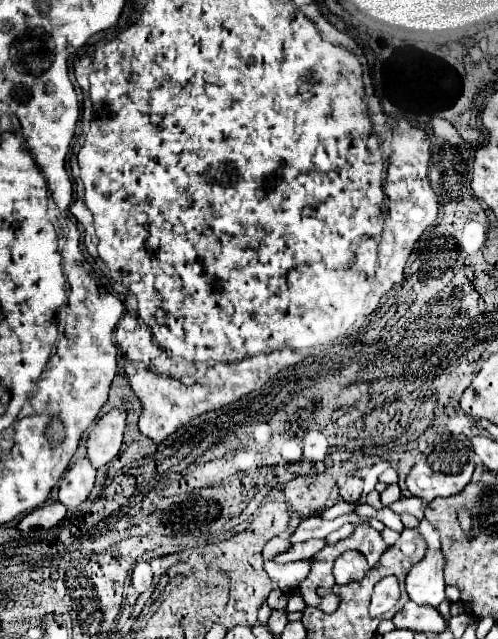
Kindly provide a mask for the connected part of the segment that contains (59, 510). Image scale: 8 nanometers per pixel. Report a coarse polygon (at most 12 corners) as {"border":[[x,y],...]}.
{"border":[[51,501],[25,515],[21,531],[49,529],[67,513],[61,501]]}

